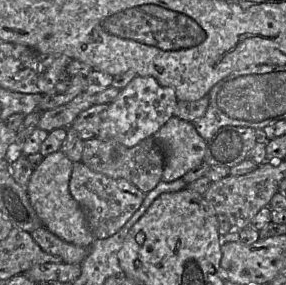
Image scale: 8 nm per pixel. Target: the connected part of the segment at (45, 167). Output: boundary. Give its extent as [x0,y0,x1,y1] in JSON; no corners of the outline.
[26,150,95,248]

